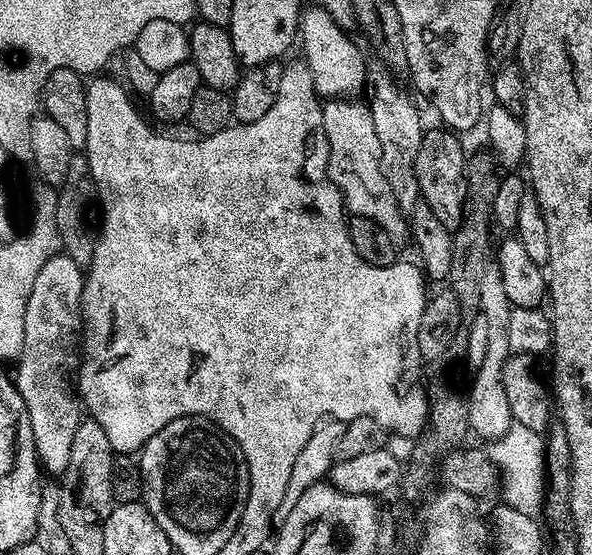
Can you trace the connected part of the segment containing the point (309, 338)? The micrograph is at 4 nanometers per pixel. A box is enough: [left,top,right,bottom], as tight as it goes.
[79,60,427,511]

